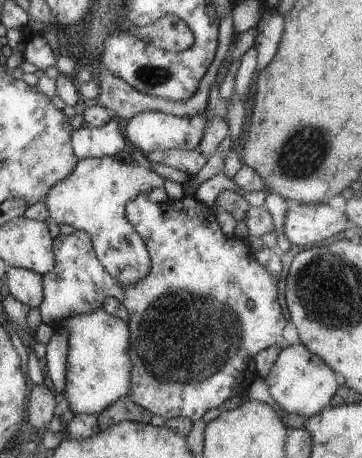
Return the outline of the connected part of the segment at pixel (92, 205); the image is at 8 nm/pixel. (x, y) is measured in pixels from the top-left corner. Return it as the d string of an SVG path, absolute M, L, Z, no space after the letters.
M114 155L79 159L74 170L50 189L44 201L50 221L86 231L104 270L121 285L130 285L149 274L151 258L144 239L126 218L125 206L140 193L148 195L153 188L160 188L164 181L150 169Z

